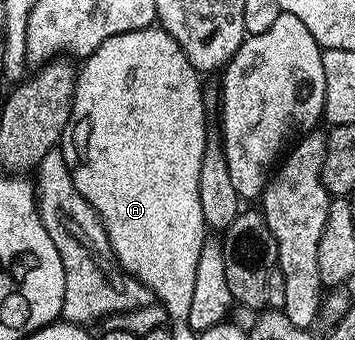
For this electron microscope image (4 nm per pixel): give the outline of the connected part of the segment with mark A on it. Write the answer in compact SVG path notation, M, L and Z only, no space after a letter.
M159 25L144 27L131 33L123 33L115 37L107 37L95 53L91 53L80 64L77 71L77 84L73 94L73 108L61 134L59 150L63 153L63 161L67 161L67 169L71 173L71 181L75 181L75 189L83 193L83 197L95 209L105 227L107 237L111 241L111 249L119 261L119 265L129 275L133 275L140 283L151 289L154 300L161 303L169 311L170 320L188 320L191 311L191 299L195 292L196 266L199 265L201 250L207 240L207 228L203 221L203 209L199 206L199 165L203 165L203 149L205 148L205 97L203 94L202 76L187 61L187 53L179 49L179 41L168 35Z

